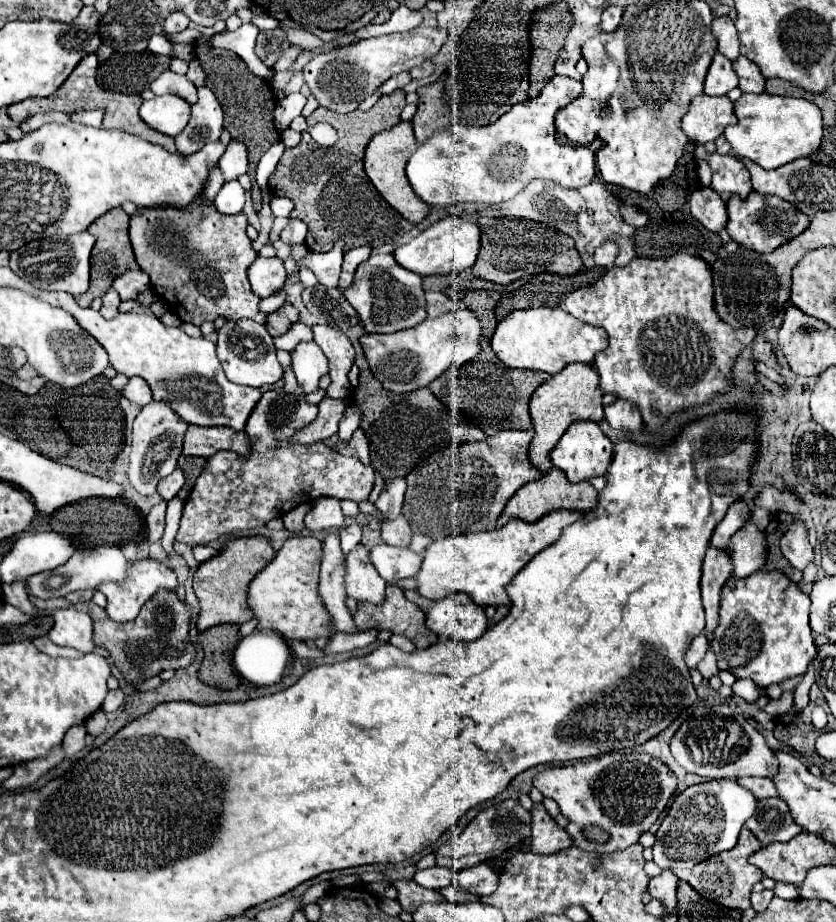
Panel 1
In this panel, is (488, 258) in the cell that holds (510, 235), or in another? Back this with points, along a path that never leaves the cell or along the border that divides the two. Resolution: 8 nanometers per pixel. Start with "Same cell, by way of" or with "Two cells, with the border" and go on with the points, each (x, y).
Same cell, by way of (497, 251)

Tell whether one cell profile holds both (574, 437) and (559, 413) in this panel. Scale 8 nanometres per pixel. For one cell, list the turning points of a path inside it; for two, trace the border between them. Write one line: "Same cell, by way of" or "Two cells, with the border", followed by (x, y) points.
Two cells, with the border (554, 467), (550, 457), (551, 452), (573, 422), (593, 421), (599, 423)

